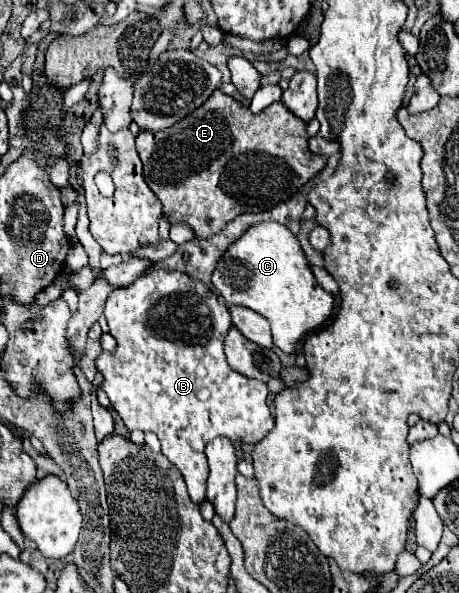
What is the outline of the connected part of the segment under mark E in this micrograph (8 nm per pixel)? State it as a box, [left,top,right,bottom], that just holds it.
[137,89,327,239]

